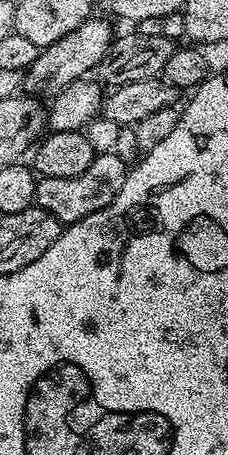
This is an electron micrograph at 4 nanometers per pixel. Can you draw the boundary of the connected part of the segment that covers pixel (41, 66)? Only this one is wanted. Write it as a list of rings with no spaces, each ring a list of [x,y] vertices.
[[[88,18],[85,23],[78,25],[78,29],[73,29],[71,33],[66,33],[66,37],[54,41],[54,45],[41,50],[34,65],[22,75],[22,87],[29,96],[51,97],[57,95],[59,91],[66,89],[66,85],[95,72],[102,57],[106,57],[106,49],[112,44],[114,38],[111,27],[113,24],[107,18],[96,18]]]

